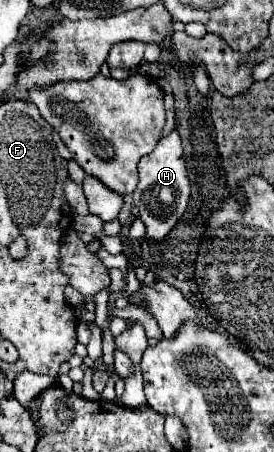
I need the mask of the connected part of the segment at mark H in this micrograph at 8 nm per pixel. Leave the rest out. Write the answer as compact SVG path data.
M177 131L165 135L157 147L139 161L139 185L133 191L133 203L139 209L139 219L145 223L147 237L161 241L175 227L189 205L191 181L187 175L185 153L181 147L181 137Z

